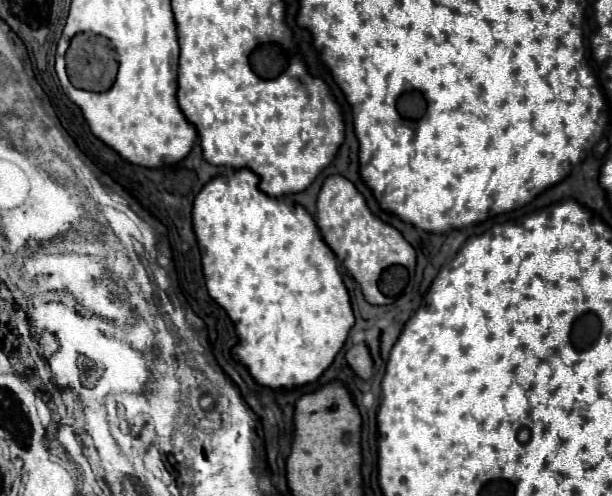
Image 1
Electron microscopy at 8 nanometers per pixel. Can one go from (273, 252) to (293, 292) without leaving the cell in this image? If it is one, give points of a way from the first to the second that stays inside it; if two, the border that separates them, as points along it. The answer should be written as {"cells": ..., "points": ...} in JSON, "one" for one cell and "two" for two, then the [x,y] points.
{"cells":"one","points":[[296,264],[294,284]]}

